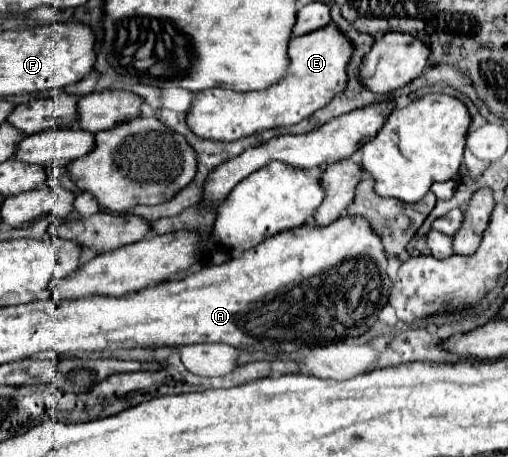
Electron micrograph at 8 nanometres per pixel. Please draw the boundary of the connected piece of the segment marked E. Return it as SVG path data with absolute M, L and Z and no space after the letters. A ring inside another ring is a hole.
M333 26L319 28L305 36L289 40L287 74L265 90L239 94L225 88L209 88L193 94L191 108L187 112L189 130L205 140L235 142L251 136L259 130L293 126L303 118L309 118L315 110L323 108L333 100L335 94L345 90L347 64L353 52L353 44Z

